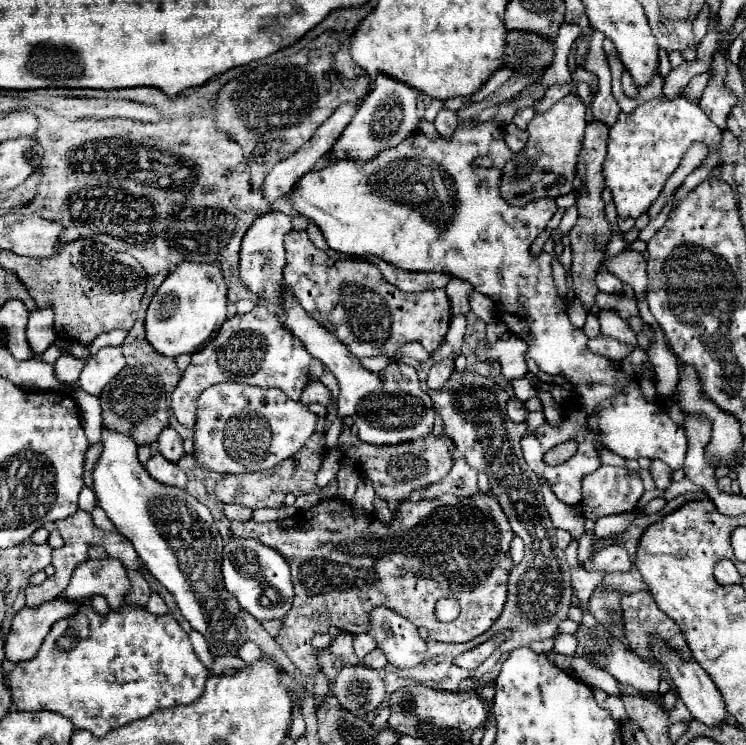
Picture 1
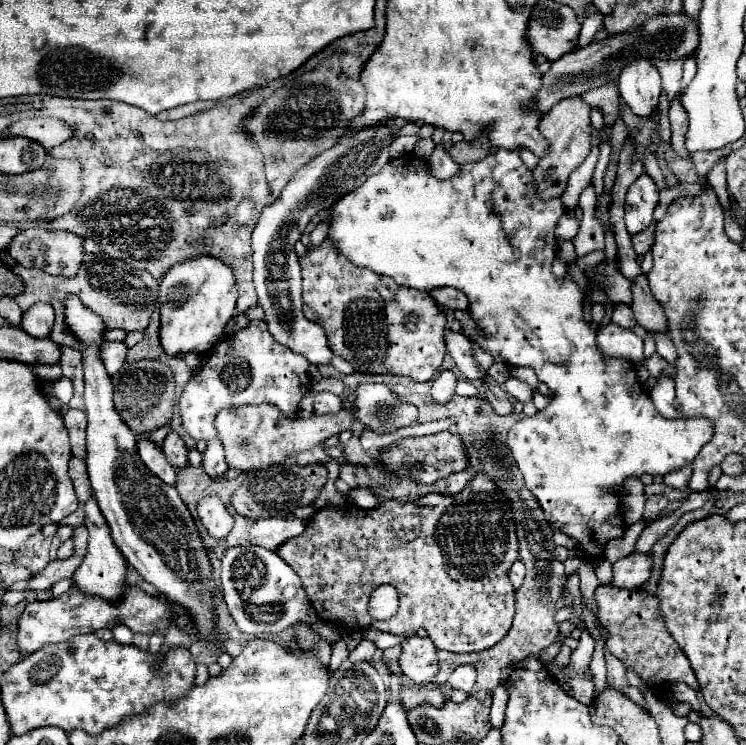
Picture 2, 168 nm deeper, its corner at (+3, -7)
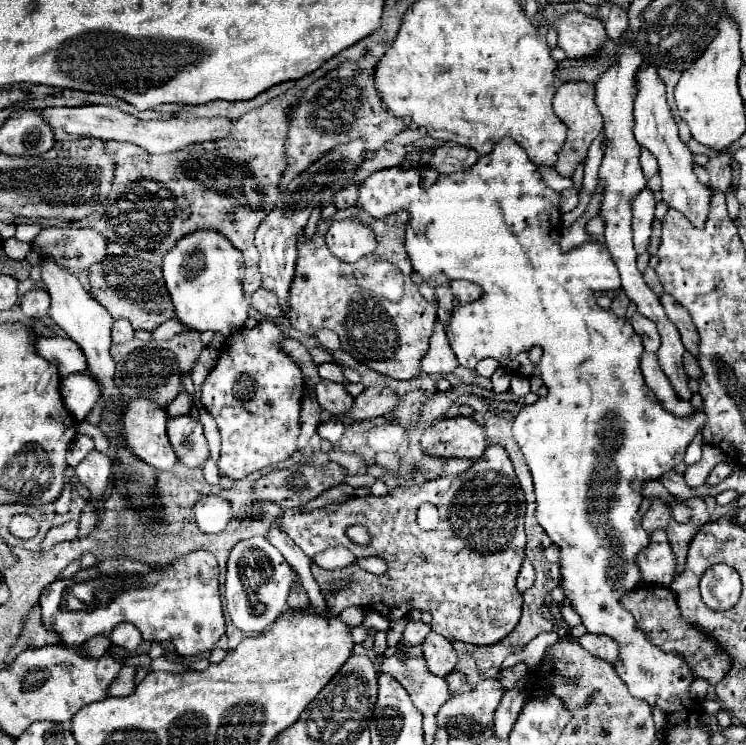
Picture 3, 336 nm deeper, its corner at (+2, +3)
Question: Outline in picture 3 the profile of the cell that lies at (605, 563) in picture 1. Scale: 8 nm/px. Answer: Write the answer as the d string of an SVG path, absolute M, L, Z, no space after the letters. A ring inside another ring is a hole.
M662 529L650 535L650 545L642 549L636 557L636 565L646 583L670 585L674 579L674 553L670 549L668 537Z

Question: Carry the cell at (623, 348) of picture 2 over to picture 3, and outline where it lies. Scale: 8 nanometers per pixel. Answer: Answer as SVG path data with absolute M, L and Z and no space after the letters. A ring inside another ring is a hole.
M618 295L618 297L612 299L612 307L610 307L610 311L612 311L616 317L626 317L628 303L630 303L630 299L628 299L626 295Z

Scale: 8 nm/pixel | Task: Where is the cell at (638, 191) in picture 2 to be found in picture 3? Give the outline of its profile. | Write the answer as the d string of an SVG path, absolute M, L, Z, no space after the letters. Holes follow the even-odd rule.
M644 187L632 201L632 229L634 229L634 247L636 253L644 253L650 239L650 225L654 219L656 193L650 187Z

